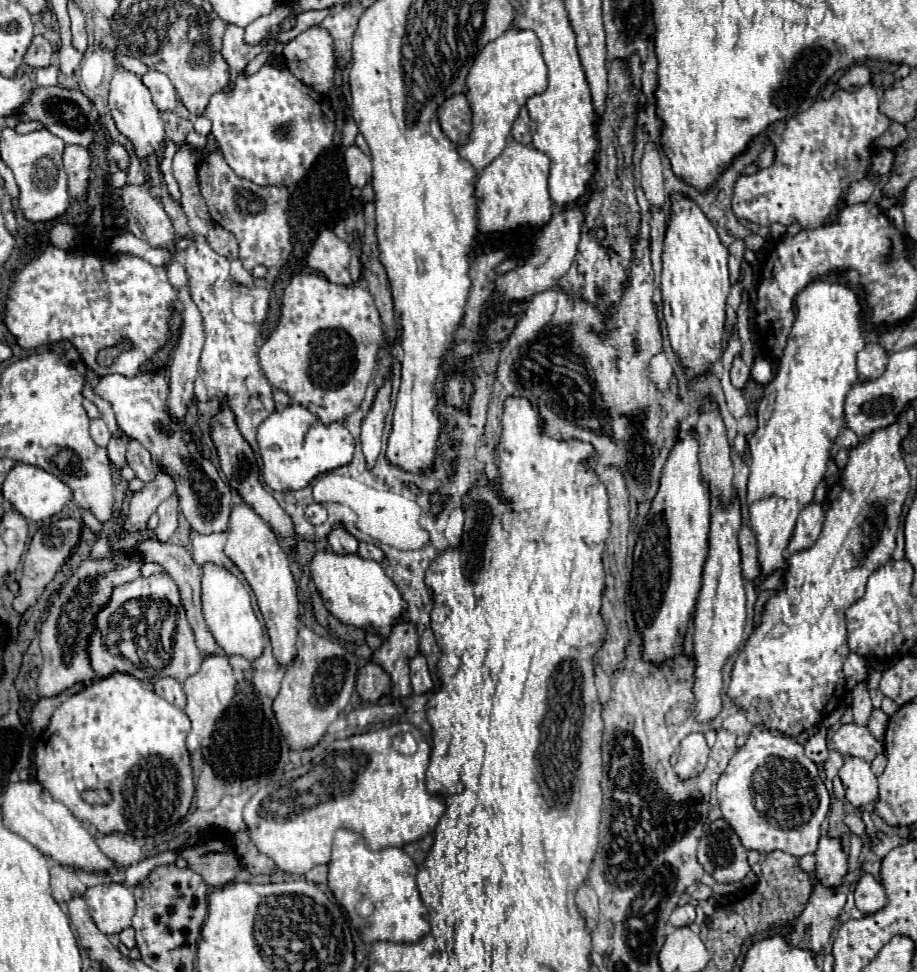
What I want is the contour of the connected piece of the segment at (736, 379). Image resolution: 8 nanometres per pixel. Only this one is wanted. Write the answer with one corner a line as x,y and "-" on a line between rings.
740,356
734,358
734,364
732,364
732,370
730,370
730,378
732,378
732,384
742,390
750,378
750,368
742,362

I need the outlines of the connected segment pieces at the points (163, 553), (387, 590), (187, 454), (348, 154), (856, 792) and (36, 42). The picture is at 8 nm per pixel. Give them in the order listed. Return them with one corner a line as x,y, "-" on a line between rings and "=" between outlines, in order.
146,540
146,542
136,544
132,548
132,552
142,552
142,556
144,556
146,562
158,562
174,578
174,582
180,588
180,598
182,598
182,604
186,608
188,622
190,622
190,626
194,630
198,650
202,652
202,656
216,654
218,652
216,640
214,640
212,632
208,630
208,626
204,622
204,616
202,616
202,604
200,604
200,566
192,560
192,556
186,552
186,548
184,546
174,546
174,544
164,544
164,542
158,542
158,540
=
320,550
310,560
310,572
324,606
344,624
372,630
386,638
392,626
398,622
400,612
406,608
406,602
382,566
374,560
360,558
358,554
336,554
332,550
=
110,374
98,378
98,382
94,384
94,392
110,402
120,430
128,438
138,440
154,456
154,462
162,466
170,476
174,476
180,510
190,526
198,534
224,532
228,528
232,512
230,488
222,482
212,462
198,454
198,448
192,444
184,426
178,420
170,418
170,414
166,412
168,380
162,374
138,374
134,378
=
350,146
344,152
344,162
346,162
346,172
348,172
350,184
364,188
364,184
370,180
370,174
372,174
370,158
366,154
362,154
362,150
358,146
=
846,756
844,766
840,768
838,776
846,788
846,800
852,806
860,808
878,798
878,782
876,782
876,776
872,774
868,762
=
34,36
32,46
28,48
28,52
24,56
24,62
28,66
32,66
34,70
48,68
52,64
52,56
54,56
54,50
52,50
50,42
46,42
44,36

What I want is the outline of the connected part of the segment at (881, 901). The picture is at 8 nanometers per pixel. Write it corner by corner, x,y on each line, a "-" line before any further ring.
864,874
856,886
856,908
862,914
874,914
888,904
888,896
880,882
876,882
870,874

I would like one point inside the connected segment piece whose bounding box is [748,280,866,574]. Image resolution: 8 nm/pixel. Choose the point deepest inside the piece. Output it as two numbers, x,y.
802,411

